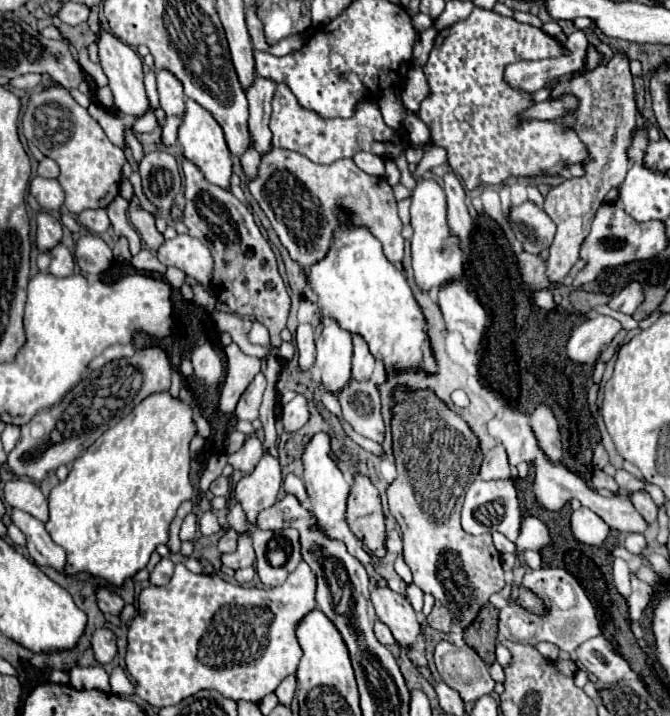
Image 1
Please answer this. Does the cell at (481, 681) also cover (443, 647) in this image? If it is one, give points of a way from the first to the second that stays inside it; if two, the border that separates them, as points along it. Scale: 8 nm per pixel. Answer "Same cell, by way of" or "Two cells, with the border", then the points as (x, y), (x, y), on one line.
Same cell, by way of (464, 660)

